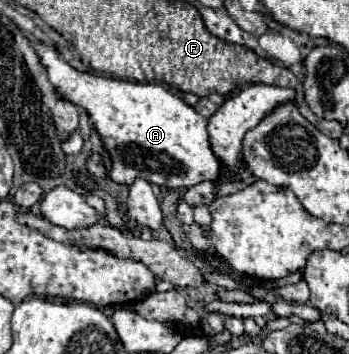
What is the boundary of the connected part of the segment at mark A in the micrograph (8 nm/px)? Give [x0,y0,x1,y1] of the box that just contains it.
[31,41,221,189]

